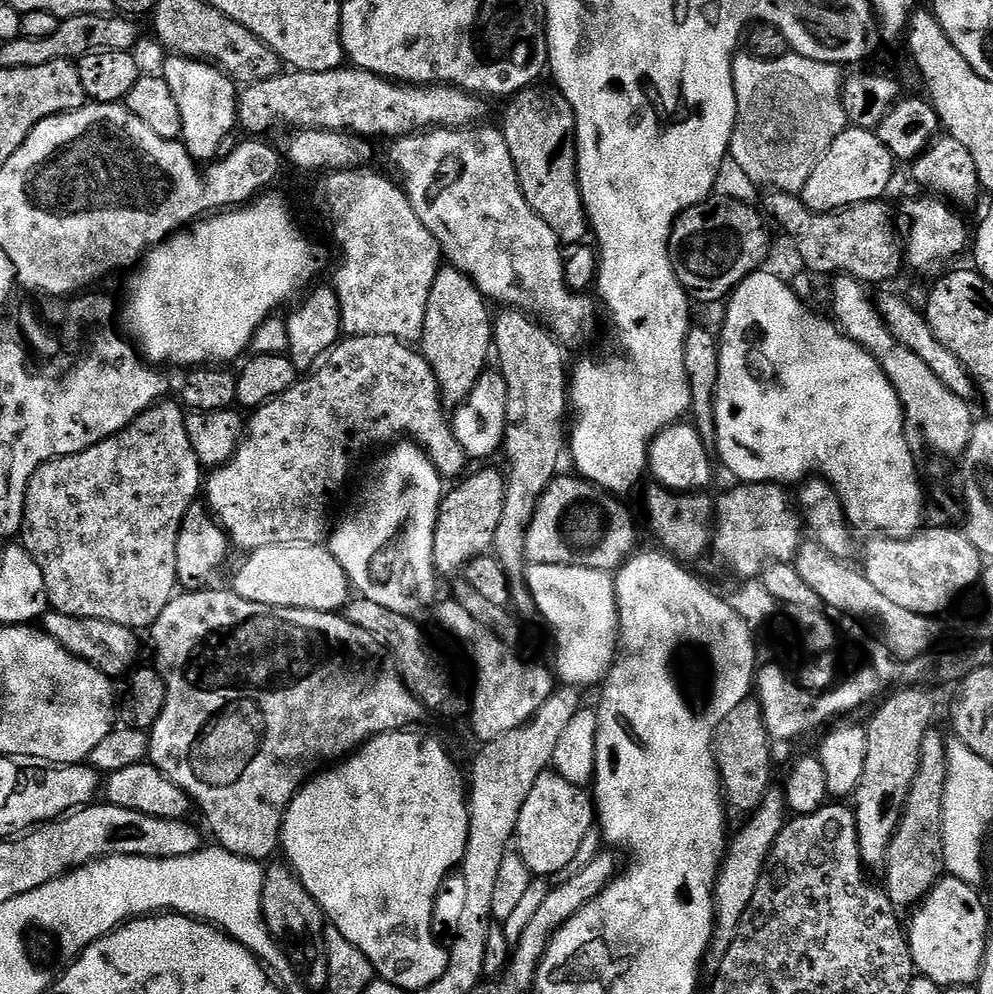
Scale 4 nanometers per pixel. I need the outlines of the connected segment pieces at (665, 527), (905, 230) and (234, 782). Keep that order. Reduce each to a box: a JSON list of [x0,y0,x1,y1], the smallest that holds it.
[[644,483,714,562],[898,194,970,274],[148,587,422,862]]

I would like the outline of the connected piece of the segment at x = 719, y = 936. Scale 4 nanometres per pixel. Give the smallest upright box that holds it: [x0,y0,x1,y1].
[703,787,790,974]

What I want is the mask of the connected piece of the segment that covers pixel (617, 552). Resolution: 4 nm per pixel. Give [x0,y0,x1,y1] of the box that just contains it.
[524,475,637,573]

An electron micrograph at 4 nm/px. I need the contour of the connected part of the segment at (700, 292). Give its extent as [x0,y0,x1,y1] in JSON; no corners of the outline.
[668,196,768,304]

